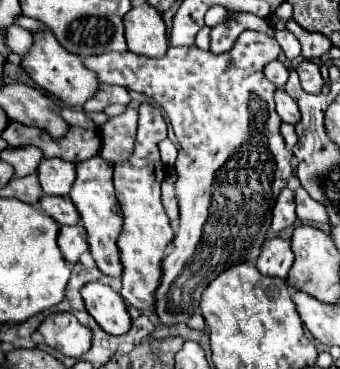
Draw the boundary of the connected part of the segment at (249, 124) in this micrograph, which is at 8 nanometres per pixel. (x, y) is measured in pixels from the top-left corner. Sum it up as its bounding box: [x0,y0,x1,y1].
[83,31,293,325]

